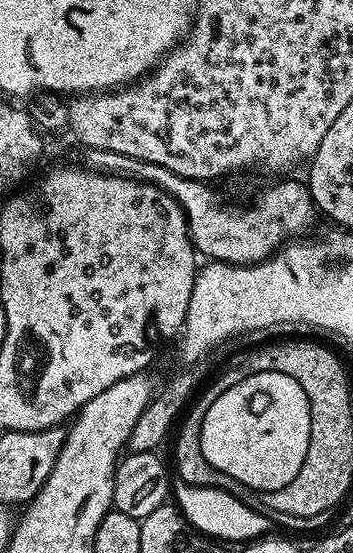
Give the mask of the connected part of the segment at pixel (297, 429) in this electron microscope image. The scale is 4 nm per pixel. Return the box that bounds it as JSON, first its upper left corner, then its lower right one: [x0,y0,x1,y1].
[200,371,310,495]

